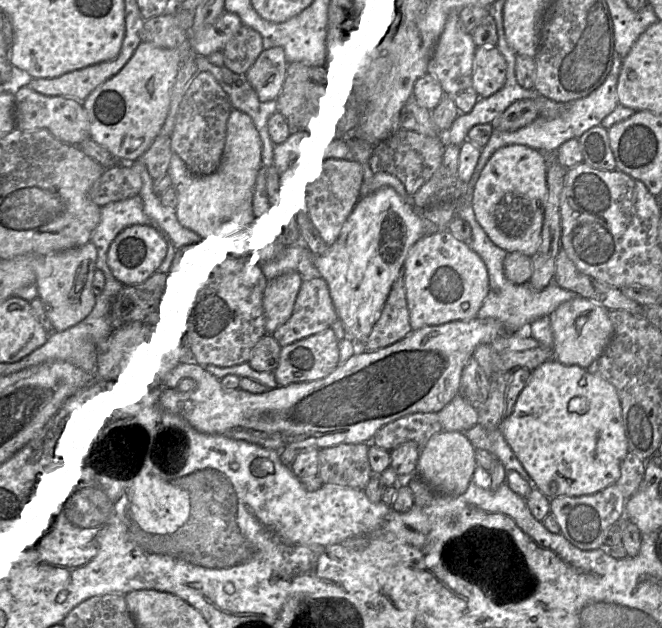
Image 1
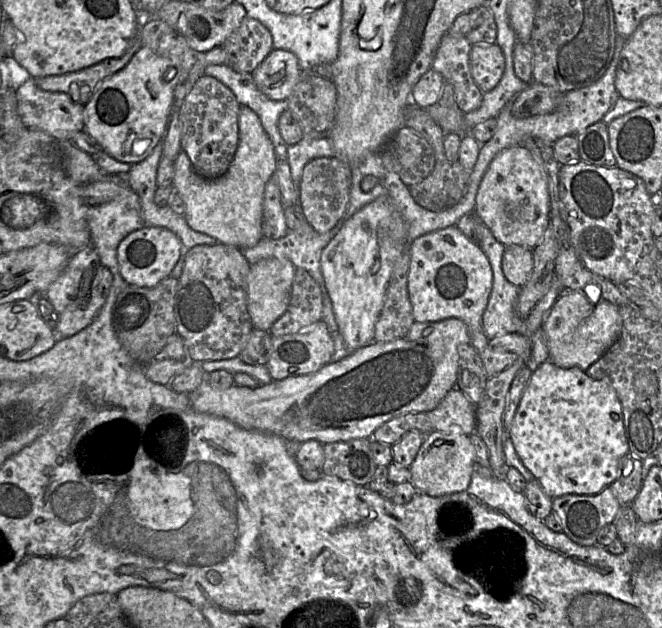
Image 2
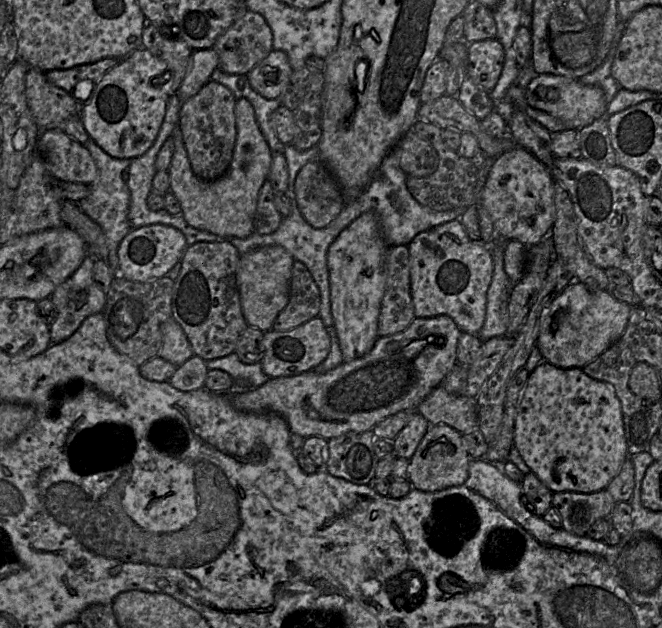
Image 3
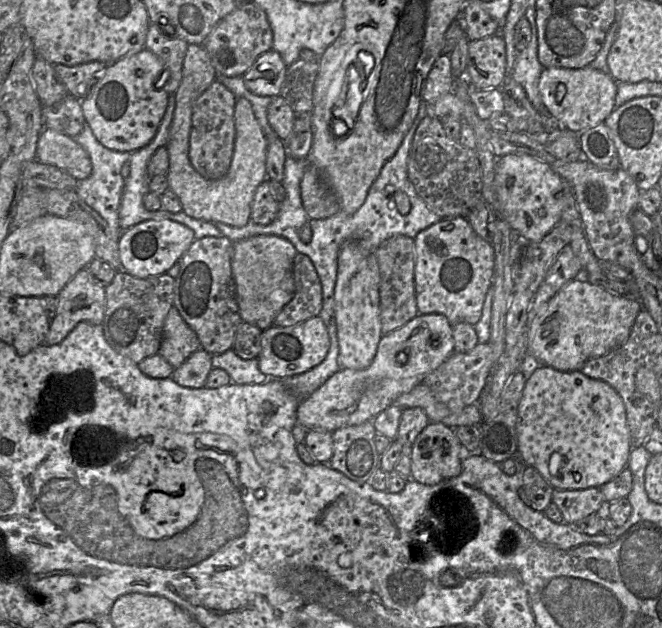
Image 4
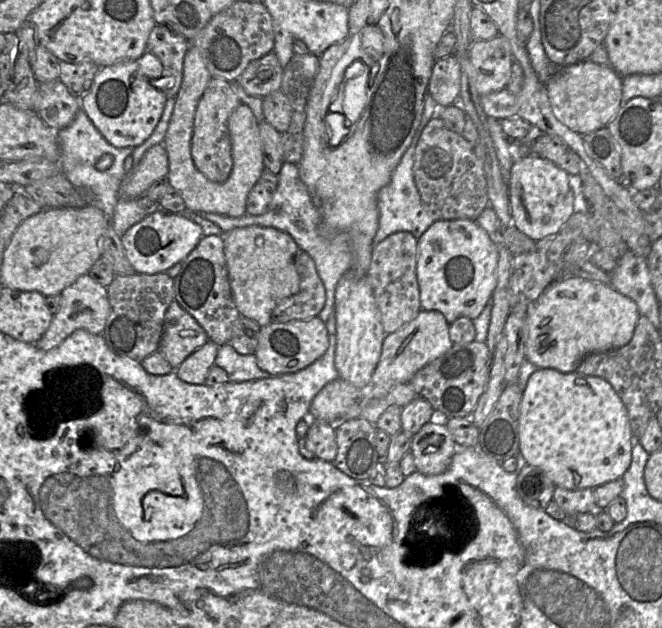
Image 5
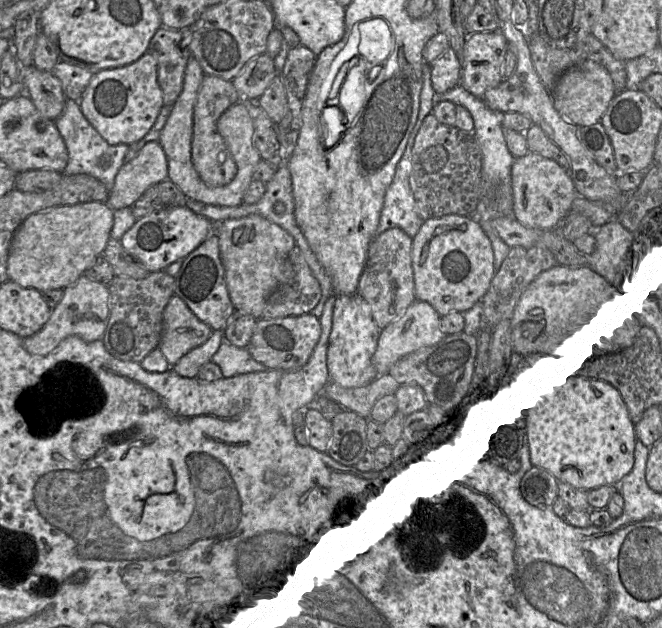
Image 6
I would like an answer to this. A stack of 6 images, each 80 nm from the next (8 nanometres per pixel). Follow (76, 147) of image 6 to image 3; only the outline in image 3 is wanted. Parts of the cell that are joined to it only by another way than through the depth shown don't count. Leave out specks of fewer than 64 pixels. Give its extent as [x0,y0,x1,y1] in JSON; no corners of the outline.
[78,139,133,278]

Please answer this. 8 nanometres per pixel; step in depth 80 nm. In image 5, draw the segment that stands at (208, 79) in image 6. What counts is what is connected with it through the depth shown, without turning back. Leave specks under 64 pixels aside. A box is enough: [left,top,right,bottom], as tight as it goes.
[191,77,240,182]

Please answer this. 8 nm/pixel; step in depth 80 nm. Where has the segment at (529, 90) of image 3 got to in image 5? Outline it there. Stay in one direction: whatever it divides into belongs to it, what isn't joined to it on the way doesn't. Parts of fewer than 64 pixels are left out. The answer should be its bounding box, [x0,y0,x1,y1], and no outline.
[545,60,622,135]

